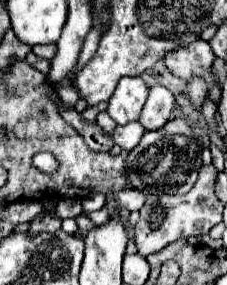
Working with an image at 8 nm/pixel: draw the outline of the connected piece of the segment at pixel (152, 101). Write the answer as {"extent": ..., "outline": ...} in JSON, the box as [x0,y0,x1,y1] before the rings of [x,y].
{"extent":[140,87,174,131],"outline":[[[150,87],[150,95],[148,101],[142,109],[140,115],[140,125],[148,131],[148,129],[160,129],[164,127],[164,123],[170,119],[170,113],[174,109],[174,95],[166,89],[166,87]]]}

